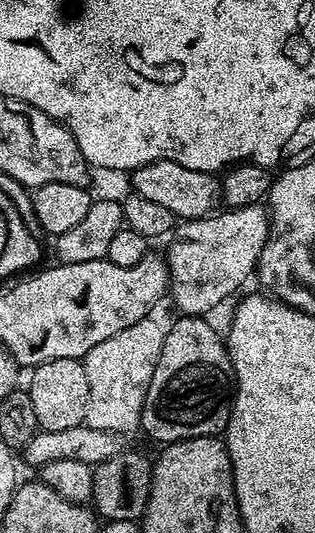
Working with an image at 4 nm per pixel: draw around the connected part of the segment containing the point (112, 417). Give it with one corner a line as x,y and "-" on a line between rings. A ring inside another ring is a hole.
148,317
137,321
137,325
129,325
129,329
121,329
121,333
109,337
109,341
93,345
93,349
83,356
85,377
89,377
86,426
124,437
130,436
130,431
140,430
145,393
149,393
149,381
153,381
157,357
161,357
164,334
164,324
159,324
155,317

